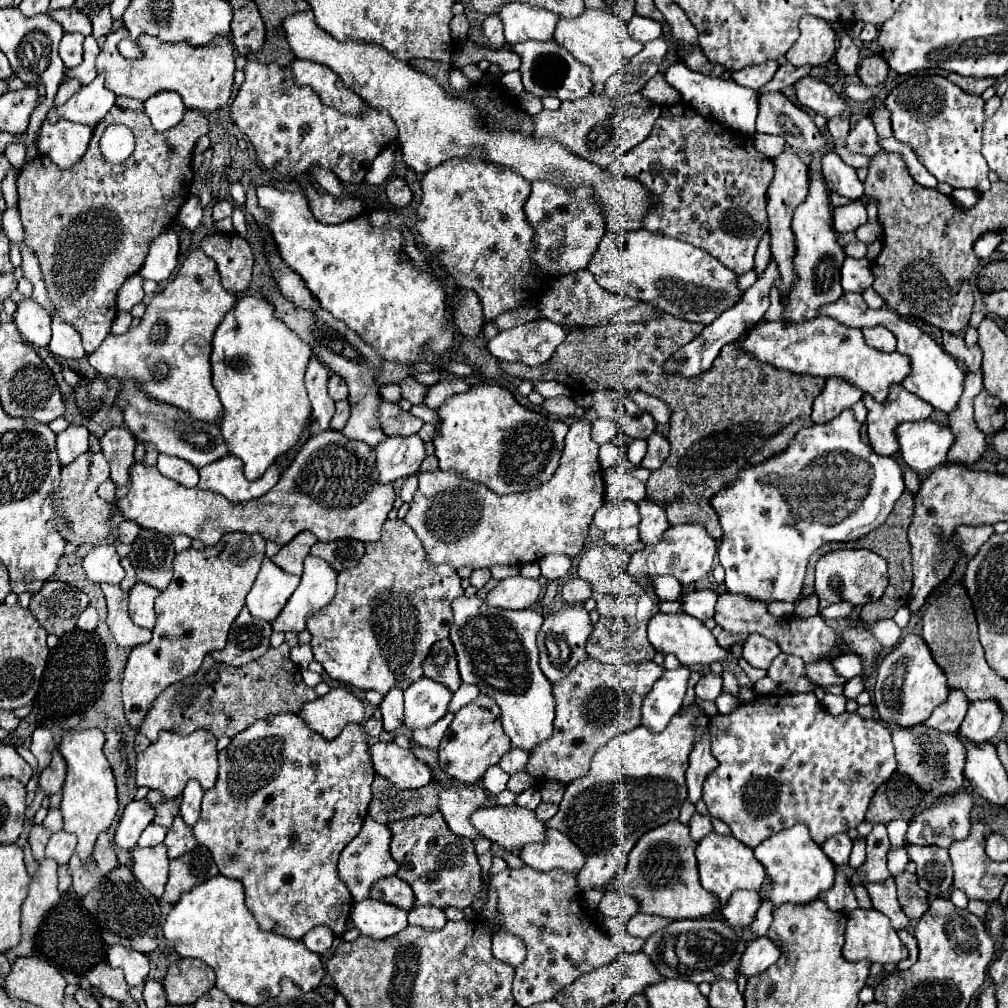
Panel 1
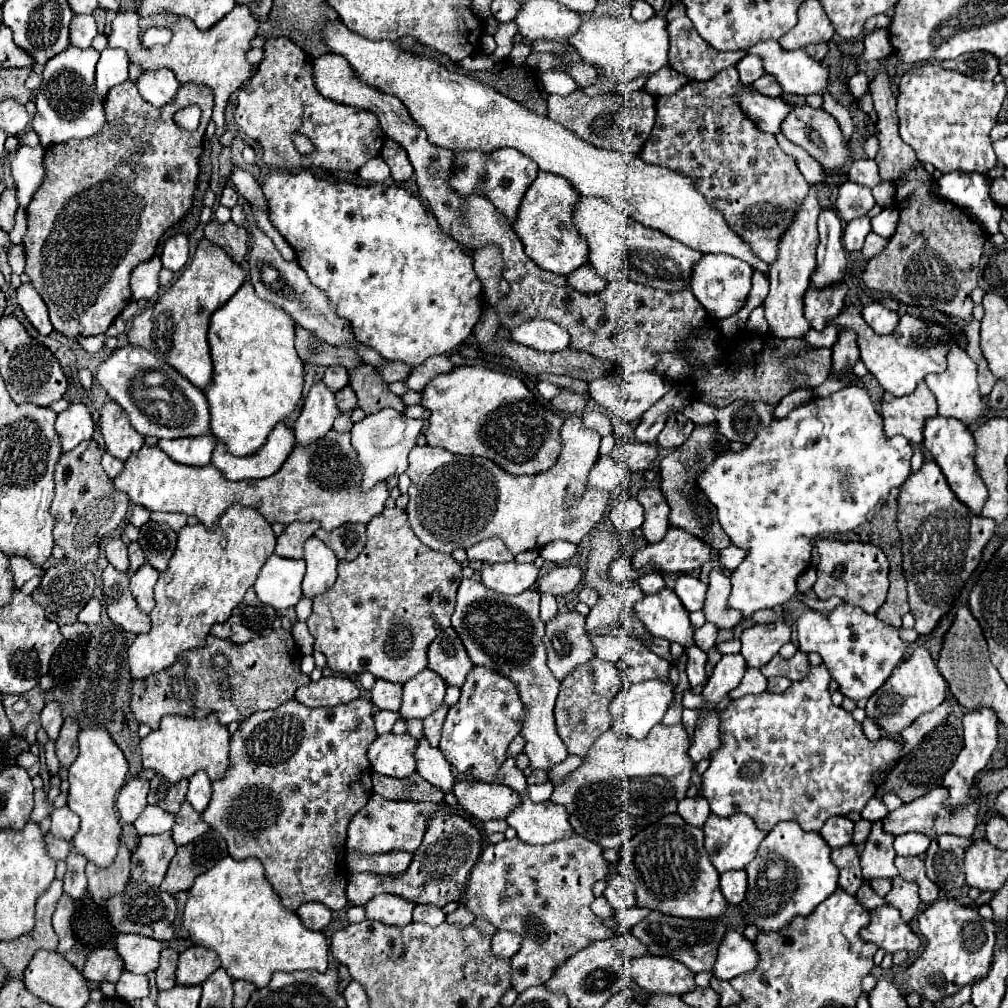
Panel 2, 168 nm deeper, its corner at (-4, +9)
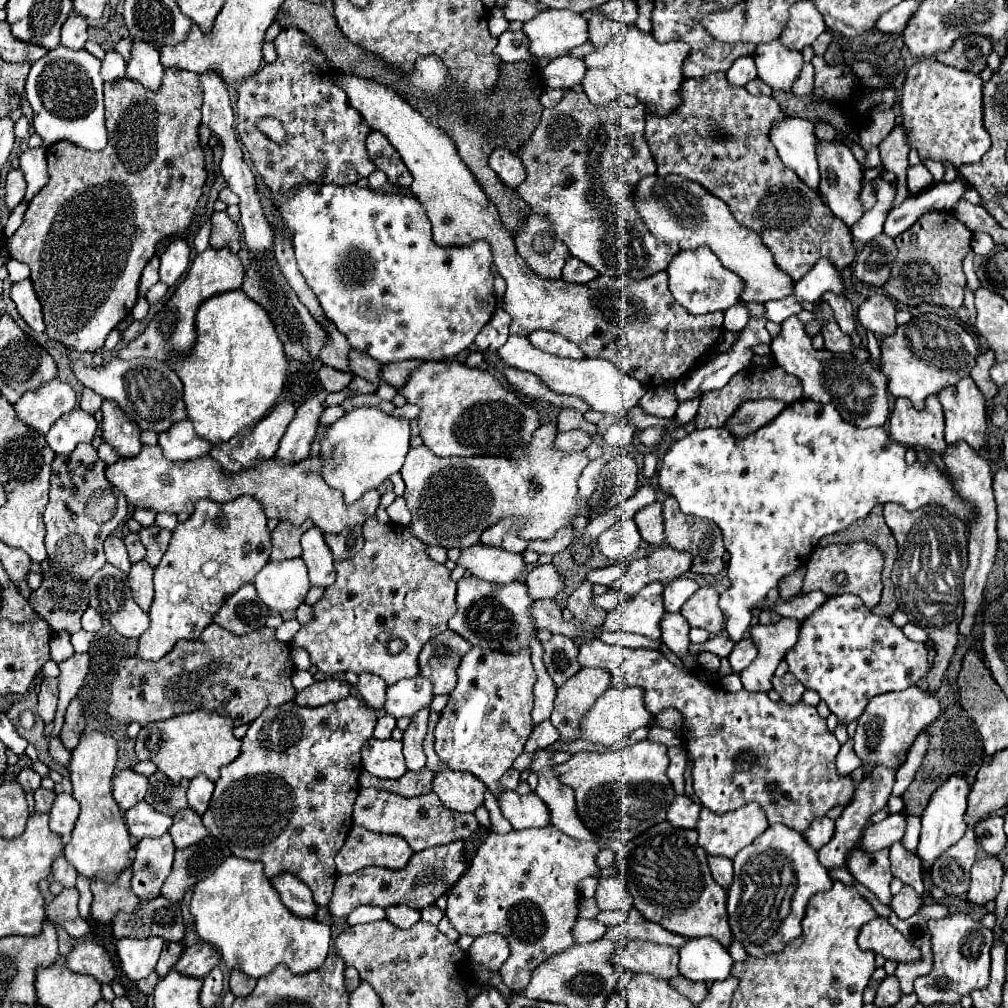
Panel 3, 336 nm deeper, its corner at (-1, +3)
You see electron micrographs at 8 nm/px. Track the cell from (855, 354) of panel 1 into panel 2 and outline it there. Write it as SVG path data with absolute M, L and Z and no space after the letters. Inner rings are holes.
M846 304L834 320L826 322L826 328L822 332L811 328L804 336L804 340L812 346L817 346L817 348L832 348L838 342L840 332L844 332L844 330L856 332L856 336L858 336L856 342L858 342L860 358L862 358L864 366L868 368L870 374L876 376L880 386L894 396L910 394L926 374L930 374L930 372L940 374L946 370L946 358L944 358L946 346L944 346L944 342L952 338L952 332L938 326L938 324L930 324L930 322L918 320L914 316L908 316L908 314L904 314L900 318L900 324L896 326L896 330L892 334L880 336L866 324L866 320L862 318L862 310L858 306Z

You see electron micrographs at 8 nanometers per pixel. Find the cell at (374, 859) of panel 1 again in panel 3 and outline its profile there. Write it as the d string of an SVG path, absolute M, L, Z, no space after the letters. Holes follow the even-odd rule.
M361 788L353 806L353 822L367 826L367 830L371 832L399 834L409 842L409 846L415 852L433 848L433 846L443 846L455 840L467 840L479 828L475 814L447 810L443 802L439 802L439 796L435 796L433 792L427 792L415 798L405 798L405 796L375 790L375 788Z

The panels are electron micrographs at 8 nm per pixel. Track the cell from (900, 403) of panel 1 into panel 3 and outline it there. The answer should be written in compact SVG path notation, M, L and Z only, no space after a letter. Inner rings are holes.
M937 396L927 398L925 408L913 408L911 400L899 398L889 416L889 434L899 444L923 448L933 454L943 454L947 442L943 438L943 408Z

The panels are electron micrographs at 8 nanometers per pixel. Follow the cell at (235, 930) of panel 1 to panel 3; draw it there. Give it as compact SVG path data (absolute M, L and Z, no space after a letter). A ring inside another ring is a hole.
M229 856L209 878L201 880L195 886L191 898L191 914L195 918L199 936L219 950L225 966L229 970L237 968L253 978L261 978L269 974L277 964L287 964L293 974L307 974L321 968L329 954L329 942L331 942L329 926L315 918L301 918L289 912L283 906L271 882L267 880L267 876L263 874L261 862Z

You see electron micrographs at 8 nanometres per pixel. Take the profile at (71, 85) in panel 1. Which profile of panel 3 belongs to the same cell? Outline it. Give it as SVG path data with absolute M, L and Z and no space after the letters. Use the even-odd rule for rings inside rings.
M65 46L49 50L31 66L25 96L35 114L33 128L45 140L45 146L69 140L87 150L103 150L107 144L101 60L87 50L71 50Z

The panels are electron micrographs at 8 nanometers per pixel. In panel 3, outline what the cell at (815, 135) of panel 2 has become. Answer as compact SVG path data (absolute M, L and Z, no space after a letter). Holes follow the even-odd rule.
M821 140L819 142L819 170L821 170L821 176L825 178L825 182L819 182L819 192L825 198L825 204L839 220L843 220L851 228L863 216L863 204L859 200L861 180L863 180L861 164L855 160L853 152L847 146Z

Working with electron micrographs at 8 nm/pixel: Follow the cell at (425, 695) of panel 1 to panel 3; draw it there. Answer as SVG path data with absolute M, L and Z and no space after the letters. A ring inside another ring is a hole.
M413 676L407 680L399 680L391 686L387 686L387 698L383 710L395 718L401 716L413 716L423 706L429 706L433 700L431 694L431 682L429 678Z

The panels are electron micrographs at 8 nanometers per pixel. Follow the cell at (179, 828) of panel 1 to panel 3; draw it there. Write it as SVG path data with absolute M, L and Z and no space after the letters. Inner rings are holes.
M185 808L173 816L169 834L173 836L175 848L187 848L195 842L201 842L209 834L209 830L203 826L199 814L195 814L191 808Z

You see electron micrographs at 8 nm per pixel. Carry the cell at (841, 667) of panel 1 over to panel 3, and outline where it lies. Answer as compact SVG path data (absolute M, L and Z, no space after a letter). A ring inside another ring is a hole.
M599 638L591 640L591 642L585 642L583 646L579 646L579 662L581 666L593 666L593 668L603 668L611 674L611 686L613 688L627 688L627 686L639 686L645 690L645 706L647 710L651 710L653 716L661 714L663 710L667 708L675 708L681 712L683 716L683 726L681 726L681 734L683 738L687 738L687 752L689 752L689 758L693 762L693 770L691 770L691 776L693 776L693 790L697 794L697 798L701 800L701 804L717 814L723 814L727 810L735 810L739 806L743 806L743 802L751 802L751 800L757 800L765 814L767 814L767 820L769 824L785 824L793 830L799 830L801 834L807 830L807 826L819 818L819 816L825 816L829 808L837 806L837 804L847 804L851 800L851 794L853 794L853 780L851 778L845 778L845 776L839 776L837 770L835 770L835 756L841 748L841 744L837 742L837 738L833 734L829 734L827 726L825 726L825 720L817 714L817 710L813 706L807 706L803 702L795 704L795 706L787 706L785 702L771 702L767 694L759 692L759 694L751 694L747 690L741 690L741 692L725 692L721 688L719 682L715 680L709 680L709 682L703 682L701 680L701 668L685 668L685 666L677 666L673 662L669 662L659 650L651 650L651 648L625 648L625 646L611 646L611 644L603 644Z

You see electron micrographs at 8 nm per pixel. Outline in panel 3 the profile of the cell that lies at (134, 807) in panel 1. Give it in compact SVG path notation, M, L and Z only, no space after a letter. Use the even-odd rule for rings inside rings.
M123 768L113 776L113 798L123 810L129 810L135 806L135 802L141 802L147 792L147 778L143 774L137 774L131 768Z

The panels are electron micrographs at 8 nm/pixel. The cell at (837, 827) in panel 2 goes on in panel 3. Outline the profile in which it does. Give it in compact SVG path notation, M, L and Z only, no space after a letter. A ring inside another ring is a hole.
M823 816L823 818L815 818L813 822L811 822L811 826L805 830L805 840L809 842L809 846L811 848L815 848L815 850L819 850L825 842L829 842L831 840L831 834L835 832L835 822L831 820L831 818L827 818L827 816Z

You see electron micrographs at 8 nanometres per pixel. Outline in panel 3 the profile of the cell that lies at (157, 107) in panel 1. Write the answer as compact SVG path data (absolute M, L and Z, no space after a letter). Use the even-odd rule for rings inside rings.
M133 40L131 58L127 62L127 78L143 82L143 86L155 90L163 78L163 64L159 62L159 50L143 40Z

